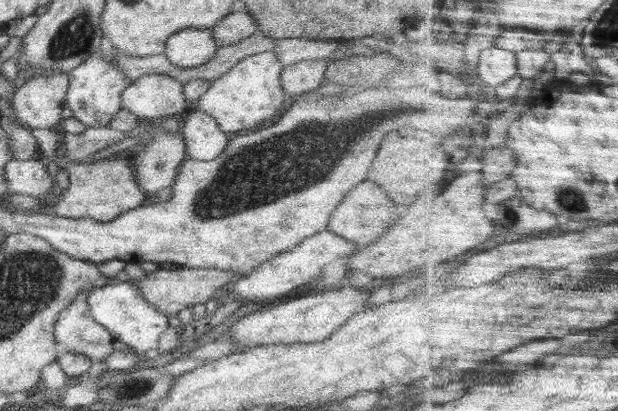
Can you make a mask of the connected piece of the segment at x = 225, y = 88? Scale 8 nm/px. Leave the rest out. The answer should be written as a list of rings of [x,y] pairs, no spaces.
[[[273,51],[246,56],[230,67],[226,74],[212,81],[210,88],[196,101],[195,110],[210,114],[216,120],[218,129],[224,133],[250,130],[260,124],[266,126],[271,123],[270,118],[274,118],[274,114],[282,108],[286,97],[280,82],[282,69]]]

